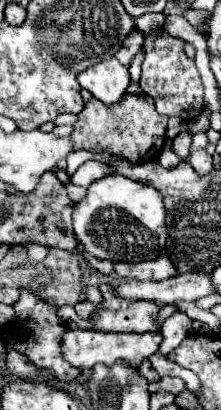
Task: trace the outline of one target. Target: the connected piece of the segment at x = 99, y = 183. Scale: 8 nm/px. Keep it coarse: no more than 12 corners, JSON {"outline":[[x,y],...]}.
{"outline":[[95,180],[73,208],[95,258],[155,260],[167,240],[157,188]]}

